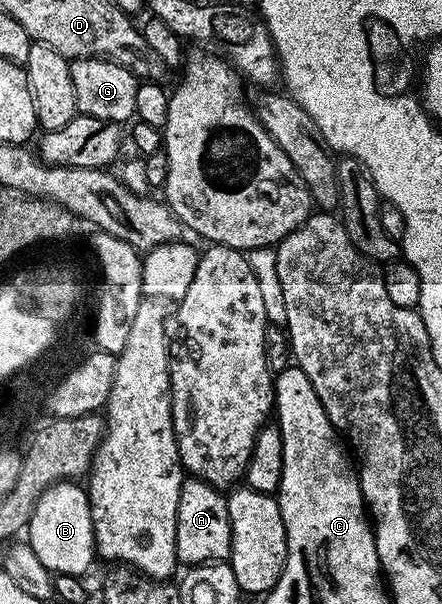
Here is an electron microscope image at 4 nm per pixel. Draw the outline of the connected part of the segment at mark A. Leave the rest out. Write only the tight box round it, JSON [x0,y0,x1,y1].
[175,476,231,568]

